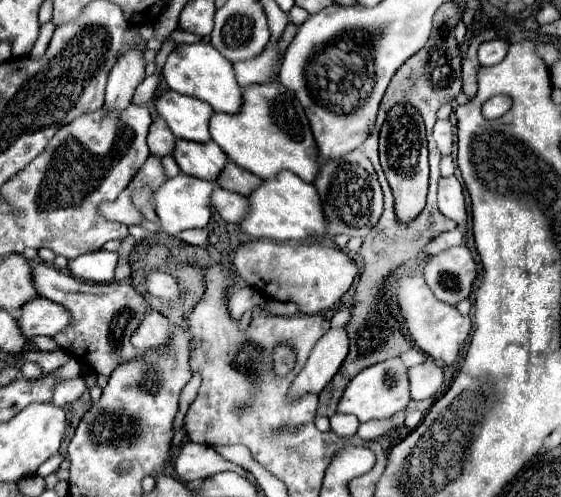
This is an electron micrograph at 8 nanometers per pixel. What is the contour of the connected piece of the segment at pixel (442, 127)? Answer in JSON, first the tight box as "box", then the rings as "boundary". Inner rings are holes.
{"box":[433,120,453,154],"boundary":[[[437,120],[435,122],[433,138],[435,138],[437,148],[441,150],[441,154],[451,154],[451,146],[453,146],[453,126],[451,126],[449,120]]]}

